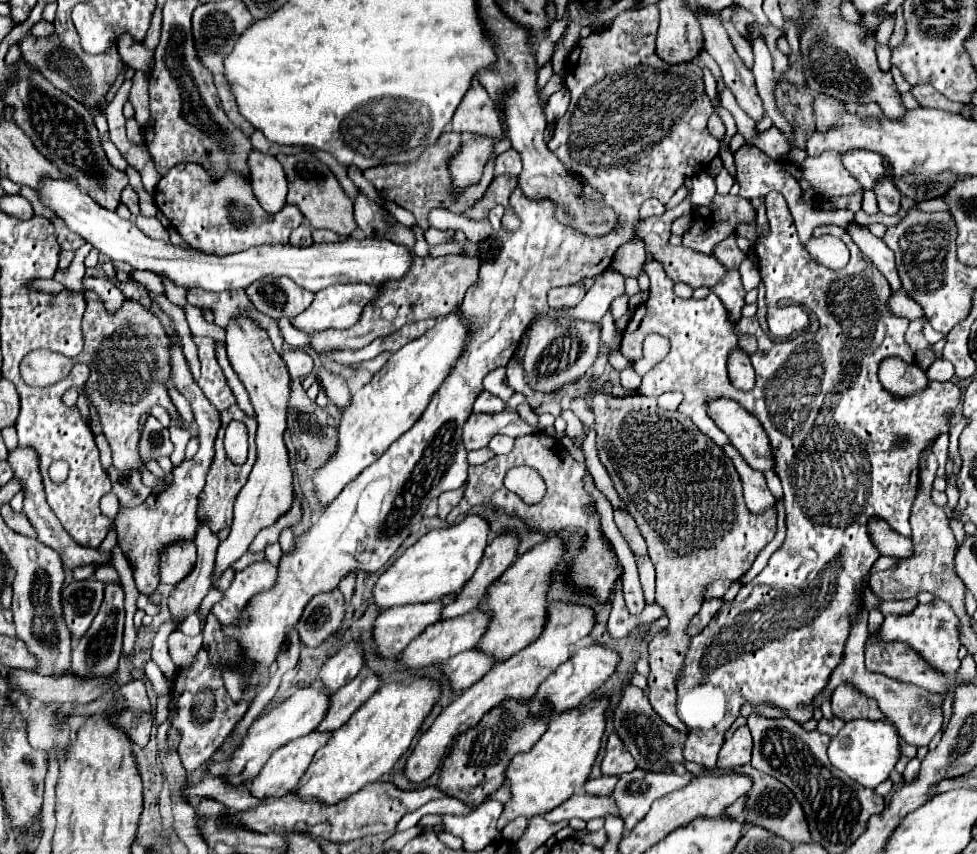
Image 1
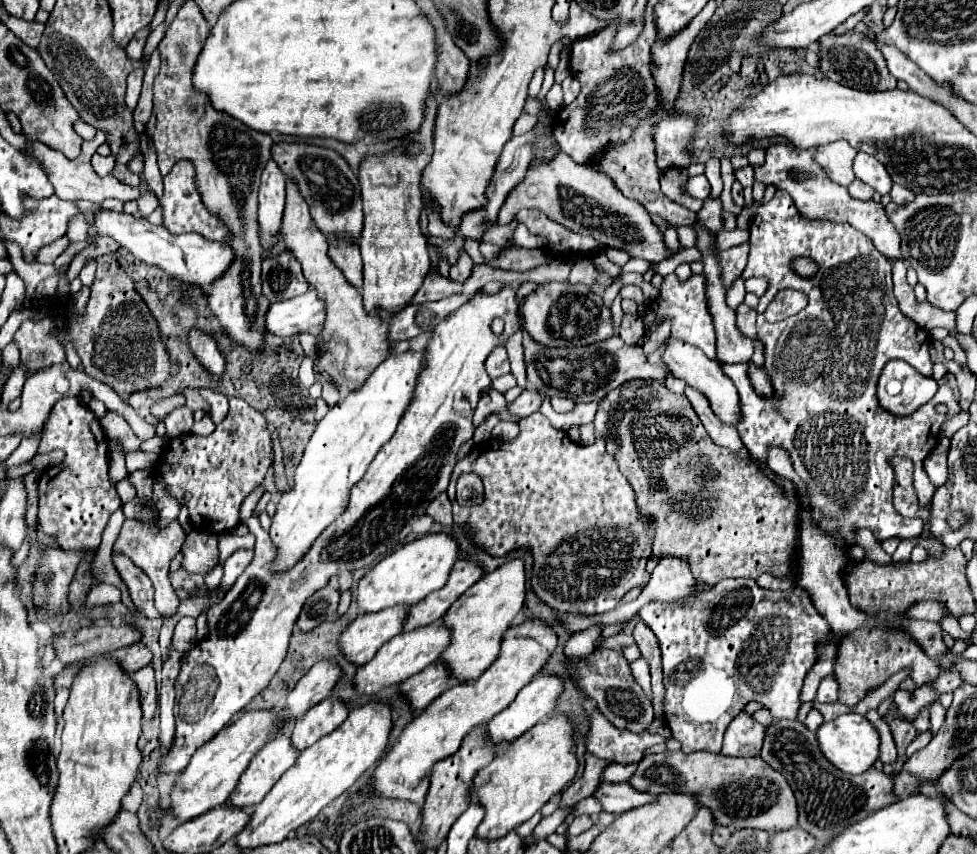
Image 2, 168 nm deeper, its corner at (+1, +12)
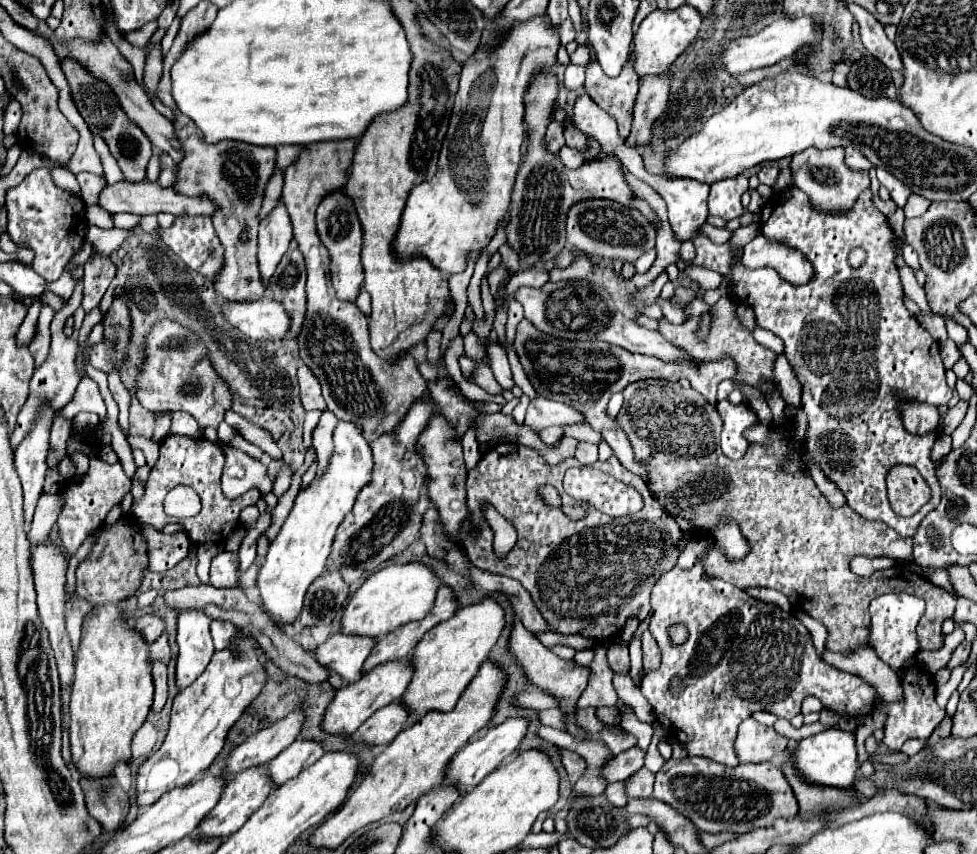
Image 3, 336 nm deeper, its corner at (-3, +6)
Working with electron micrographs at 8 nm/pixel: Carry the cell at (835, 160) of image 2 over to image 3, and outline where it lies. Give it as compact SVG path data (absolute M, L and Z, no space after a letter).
M852 146L846 148L846 164L848 164L850 168L854 168L854 170L870 170L870 168L872 168L872 164L864 158L864 154L858 152L858 150L852 148Z

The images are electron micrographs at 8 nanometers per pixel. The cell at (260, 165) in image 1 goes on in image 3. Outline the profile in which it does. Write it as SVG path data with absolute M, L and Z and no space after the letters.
M276 204L276 208L260 222L258 232L258 268L264 286L268 286L280 258L288 250L292 240L292 222L286 208Z

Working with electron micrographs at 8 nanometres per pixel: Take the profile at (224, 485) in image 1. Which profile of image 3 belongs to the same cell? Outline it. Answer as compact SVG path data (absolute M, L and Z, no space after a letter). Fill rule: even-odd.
M170 434L160 444L160 458L154 464L154 468L150 470L144 496L132 504L132 514L136 516L136 520L140 524L150 524L158 532L162 532L162 528L170 522L180 522L186 526L192 542L196 542L196 544L204 544L204 542L220 544L220 542L224 542L226 536L238 524L240 510L248 504L256 504L256 500L260 498L260 492L250 490L238 500L228 500L220 488L222 468L224 468L224 452L218 444L214 444L210 440L196 440L196 438L188 438L188 436L172 436ZM178 484L192 486L196 490L196 494L200 494L202 512L196 518L170 518L164 514L164 508L162 508L164 496Z

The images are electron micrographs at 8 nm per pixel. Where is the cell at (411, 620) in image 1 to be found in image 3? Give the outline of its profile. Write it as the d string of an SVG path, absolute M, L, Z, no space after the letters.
M344 634L330 636L324 644L316 646L314 660L340 674L346 682L360 680L360 670L364 660L376 642L366 642L366 638L346 638Z

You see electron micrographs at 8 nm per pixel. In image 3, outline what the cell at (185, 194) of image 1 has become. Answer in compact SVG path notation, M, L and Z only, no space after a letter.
M176 218L172 228L154 232L154 236L206 280L214 282L212 276L222 270L224 249L210 218Z

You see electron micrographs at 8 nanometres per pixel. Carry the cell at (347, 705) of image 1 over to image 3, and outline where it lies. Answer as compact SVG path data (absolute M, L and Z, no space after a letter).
M298 738L286 750L282 750L282 754L278 754L278 758L274 758L270 762L266 774L274 782L274 788L278 788L284 782L288 782L290 778L298 776L300 770L304 770L306 766L312 766L316 760L320 760L322 754L324 754L324 750L322 750L320 742Z

